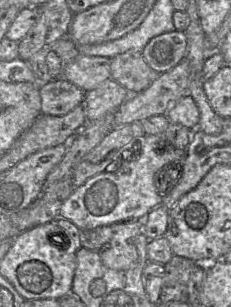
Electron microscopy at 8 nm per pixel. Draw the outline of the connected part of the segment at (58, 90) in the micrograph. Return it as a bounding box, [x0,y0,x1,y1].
[40,79,85,116]

